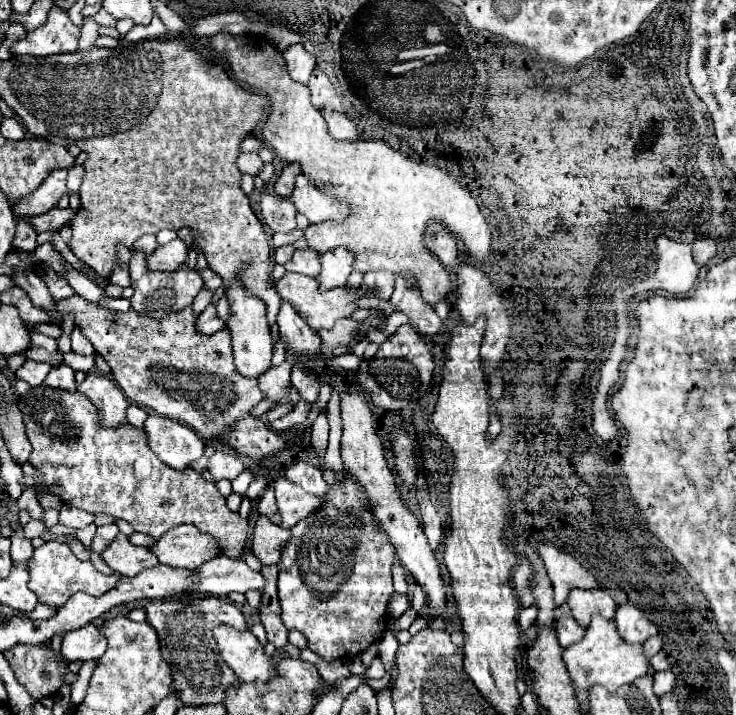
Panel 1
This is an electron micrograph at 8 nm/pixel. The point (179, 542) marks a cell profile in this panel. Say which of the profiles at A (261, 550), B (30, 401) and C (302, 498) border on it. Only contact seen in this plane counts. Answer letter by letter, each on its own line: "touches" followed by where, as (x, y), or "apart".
A: apart
B: touches (198, 530)
C: apart

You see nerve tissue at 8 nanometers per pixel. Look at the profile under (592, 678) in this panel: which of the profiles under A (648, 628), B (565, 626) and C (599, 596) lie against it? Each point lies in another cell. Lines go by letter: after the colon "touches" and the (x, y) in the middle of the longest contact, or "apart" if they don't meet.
A: touches (622, 637)
B: touches (577, 640)
C: touches (598, 614)

